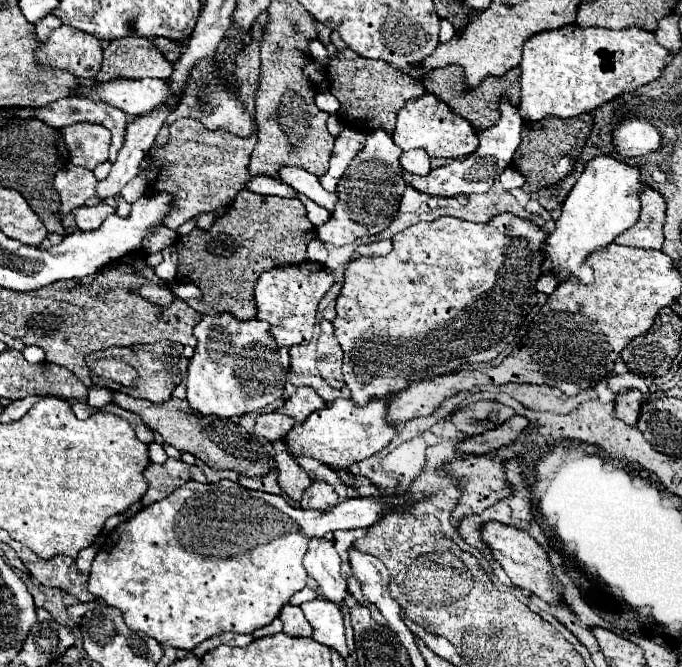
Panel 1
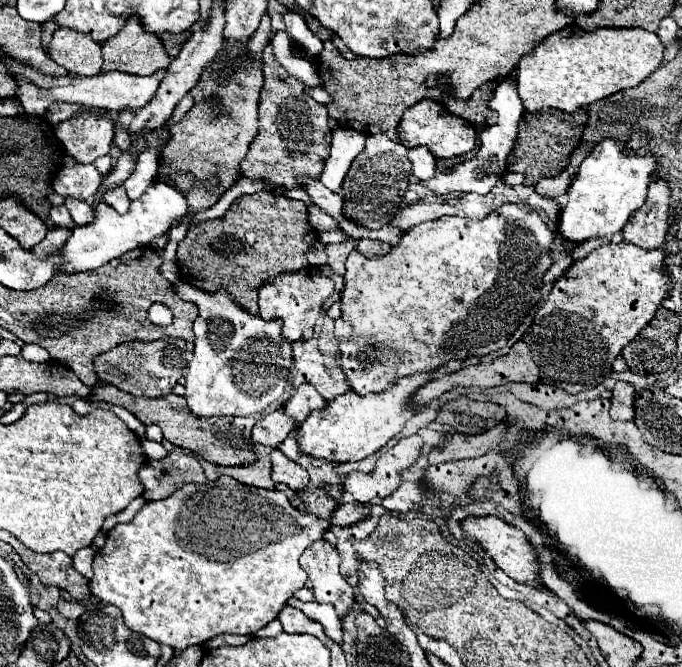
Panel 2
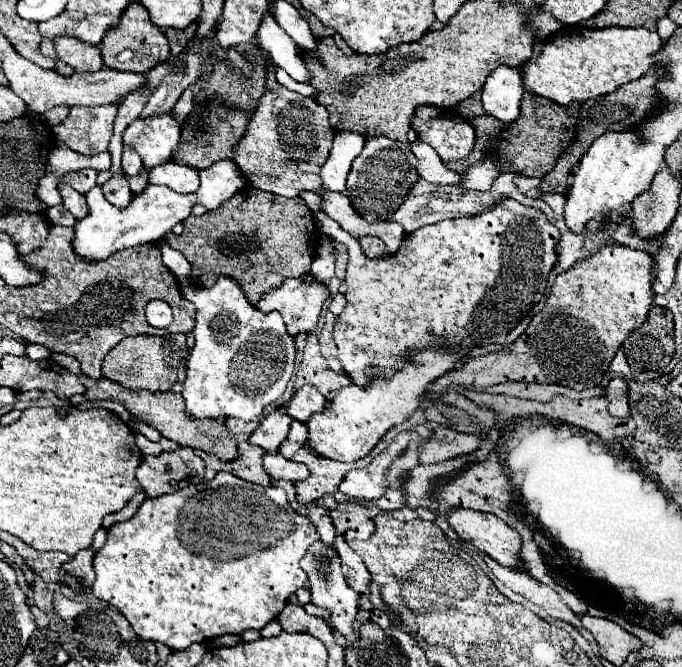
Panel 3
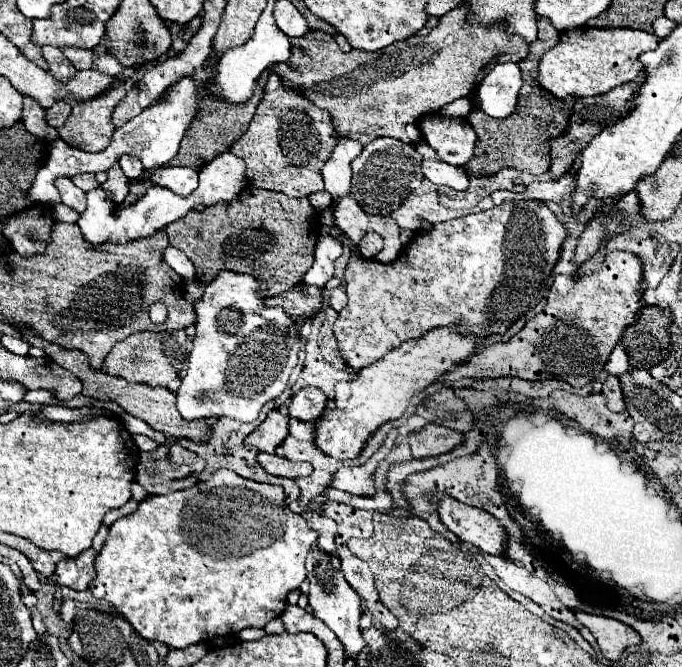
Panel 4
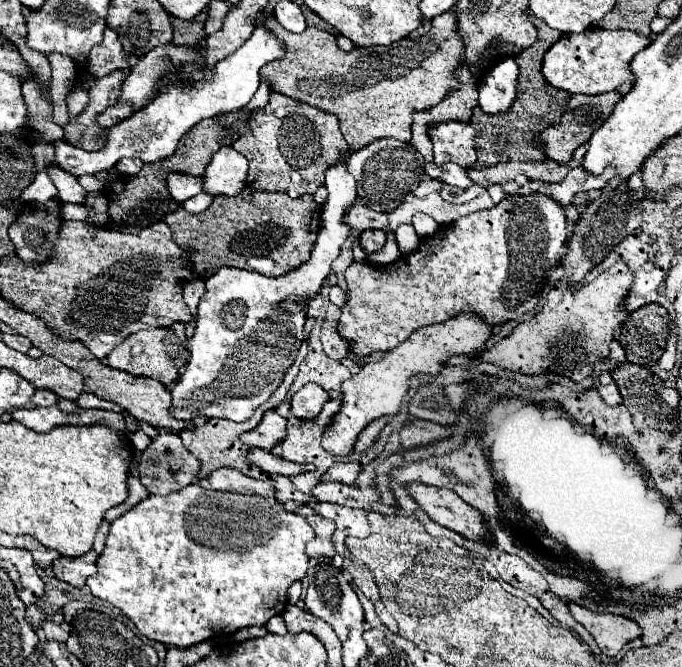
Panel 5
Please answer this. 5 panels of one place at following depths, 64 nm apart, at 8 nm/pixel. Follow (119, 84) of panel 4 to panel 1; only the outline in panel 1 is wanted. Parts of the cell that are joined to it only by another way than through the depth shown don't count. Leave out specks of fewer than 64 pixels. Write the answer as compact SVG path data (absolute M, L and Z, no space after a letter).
M78 122L62 128L64 144L70 150L70 162L94 170L96 164L108 160L110 130L102 124Z

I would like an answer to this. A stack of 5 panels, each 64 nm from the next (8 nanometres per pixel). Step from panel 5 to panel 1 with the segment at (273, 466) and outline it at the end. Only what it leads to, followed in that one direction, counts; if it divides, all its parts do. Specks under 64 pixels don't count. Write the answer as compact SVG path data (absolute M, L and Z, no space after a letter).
M278 452L274 456L276 470L278 470L278 484L284 490L284 494L292 500L300 500L302 492L312 484L310 476L304 472L302 466L288 454L288 452Z

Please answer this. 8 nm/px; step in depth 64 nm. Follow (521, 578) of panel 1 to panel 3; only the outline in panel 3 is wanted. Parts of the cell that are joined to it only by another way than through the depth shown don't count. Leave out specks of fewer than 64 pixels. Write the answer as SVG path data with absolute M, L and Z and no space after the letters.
M452 508L448 512L448 524L462 540L474 544L496 562L518 568L520 536L498 516L468 508Z

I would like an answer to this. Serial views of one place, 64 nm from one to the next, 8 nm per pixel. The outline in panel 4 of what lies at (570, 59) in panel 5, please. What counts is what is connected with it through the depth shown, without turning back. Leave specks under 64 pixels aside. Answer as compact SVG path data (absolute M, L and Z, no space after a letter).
M578 28L576 32L562 32L560 42L550 48L538 66L538 82L542 88L558 98L564 96L598 96L630 80L640 78L640 64L636 64L640 52L652 50L658 44L658 36L628 30L628 28Z

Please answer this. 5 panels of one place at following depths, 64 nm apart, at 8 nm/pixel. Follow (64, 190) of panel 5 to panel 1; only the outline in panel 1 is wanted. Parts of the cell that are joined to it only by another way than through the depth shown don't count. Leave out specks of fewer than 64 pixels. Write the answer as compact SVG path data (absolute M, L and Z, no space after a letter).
M98 204L98 206L78 206L72 210L74 218L76 218L76 226L80 230L92 230L98 228L104 222L104 216L108 216L110 212L114 212L112 206L108 204Z

